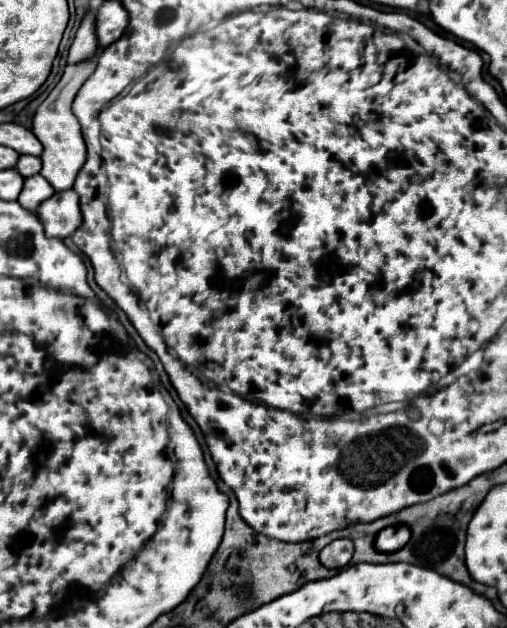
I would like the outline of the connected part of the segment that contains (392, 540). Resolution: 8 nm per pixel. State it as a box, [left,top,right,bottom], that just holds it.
[374,525,410,553]

